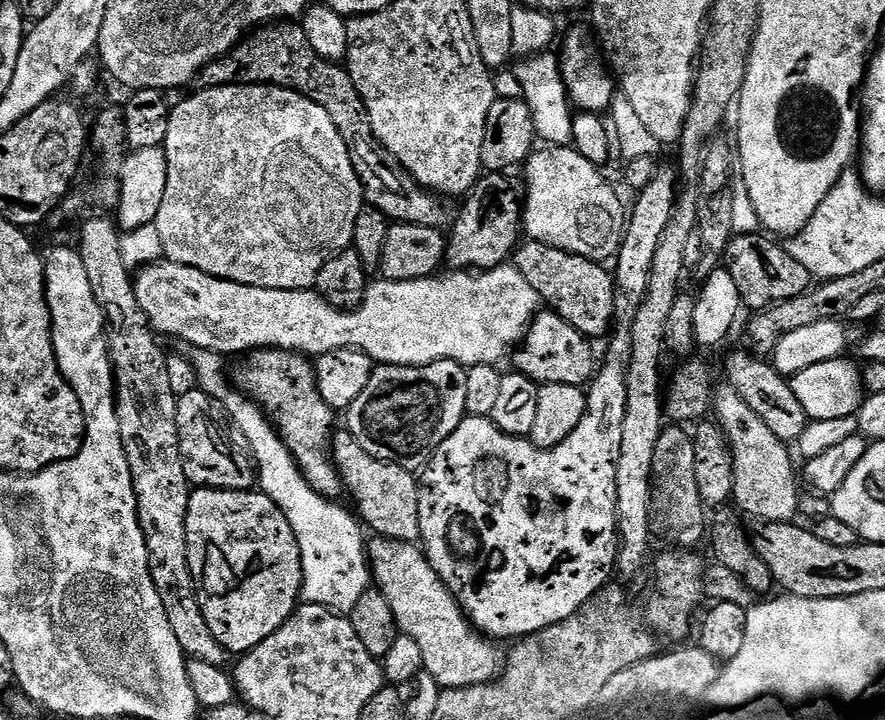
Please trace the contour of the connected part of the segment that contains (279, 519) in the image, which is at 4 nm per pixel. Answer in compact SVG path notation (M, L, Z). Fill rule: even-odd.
M197 487L188 498L186 542L202 618L229 653L250 651L292 617L301 599L300 547L286 514L263 492Z

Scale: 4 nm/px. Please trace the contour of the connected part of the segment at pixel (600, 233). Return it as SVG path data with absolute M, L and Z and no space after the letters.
M540 146L529 155L524 168L524 184L528 187L522 196L522 228L527 239L537 240L579 256L597 255L596 251L607 242L616 228L616 215L620 212L620 200L616 192L604 181L597 165L590 163L572 146Z

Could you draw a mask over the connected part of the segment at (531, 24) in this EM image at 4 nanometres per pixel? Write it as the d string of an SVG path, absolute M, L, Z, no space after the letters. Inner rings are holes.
M516 6L512 10L512 47L519 52L536 52L516 64L516 80L520 83L519 95L528 104L532 115L532 130L541 141L552 142L556 136L556 108L566 104L566 93L558 71L558 60L548 52L538 52L548 44L549 13L527 6Z

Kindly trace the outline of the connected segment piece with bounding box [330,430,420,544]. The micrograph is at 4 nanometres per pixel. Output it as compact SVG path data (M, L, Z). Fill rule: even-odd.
M347 430L333 431L330 437L330 455L332 463L336 466L336 472L340 475L340 481L344 484L344 492L352 495L356 503L354 512L365 525L373 528L373 533L379 536L389 536L392 540L400 540L404 544L416 544L420 539L420 523L418 522L418 487L417 477L411 476L404 469L403 463L394 460L383 460L358 446L358 442Z

